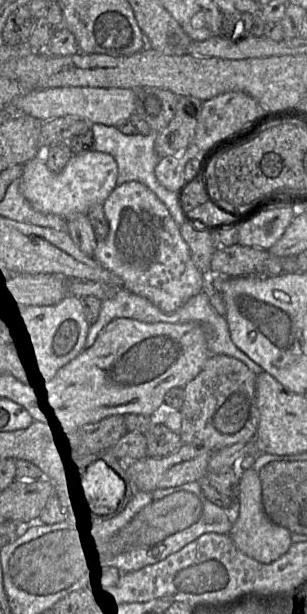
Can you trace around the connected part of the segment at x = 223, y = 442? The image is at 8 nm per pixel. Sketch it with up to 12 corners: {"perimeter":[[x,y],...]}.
{"perimeter":[[211,355],[184,386],[182,442],[254,439],[256,374]]}

